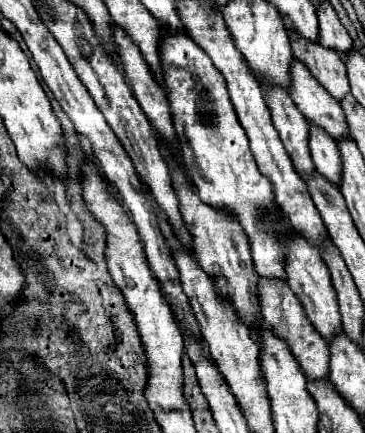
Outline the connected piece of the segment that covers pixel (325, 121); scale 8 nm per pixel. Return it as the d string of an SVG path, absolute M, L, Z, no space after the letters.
M293 60L289 72L291 72L289 94L291 94L293 102L297 104L297 108L301 110L301 114L309 122L327 130L333 138L349 134L343 108L315 80L315 76L311 76L311 72L307 72L307 66L299 60Z

